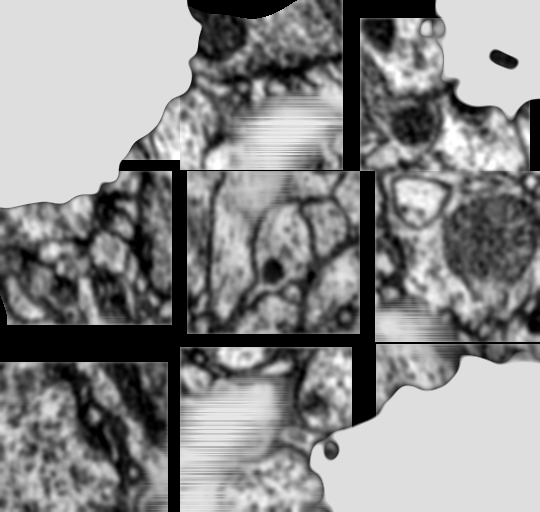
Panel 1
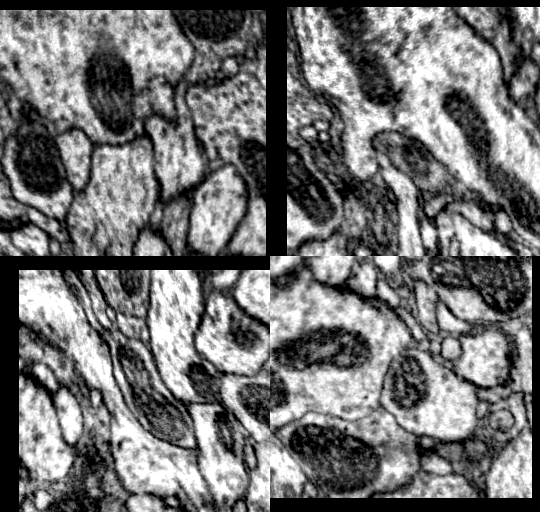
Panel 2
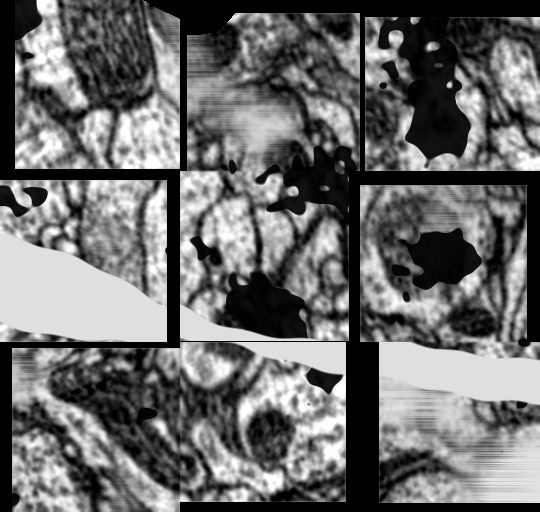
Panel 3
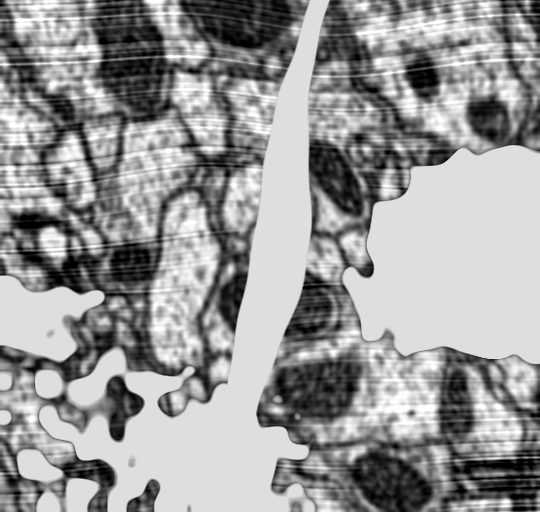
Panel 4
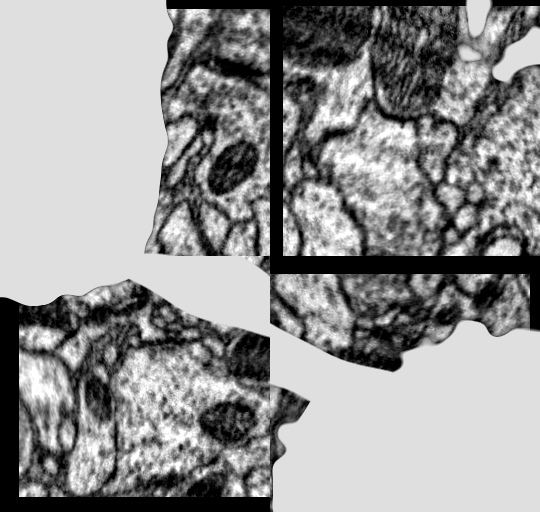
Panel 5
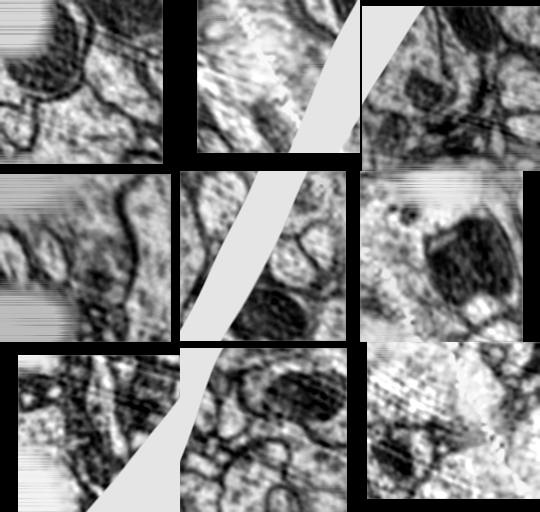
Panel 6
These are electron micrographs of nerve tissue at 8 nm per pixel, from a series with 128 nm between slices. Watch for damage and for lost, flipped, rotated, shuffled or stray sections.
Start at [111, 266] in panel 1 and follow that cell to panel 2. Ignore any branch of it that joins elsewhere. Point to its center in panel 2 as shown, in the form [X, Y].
[32, 242]

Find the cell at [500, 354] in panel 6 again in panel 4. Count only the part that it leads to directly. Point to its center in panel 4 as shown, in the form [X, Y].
[496, 374]

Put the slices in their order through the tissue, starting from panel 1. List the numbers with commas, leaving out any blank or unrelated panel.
1, 3, 5, 6, 4, 2

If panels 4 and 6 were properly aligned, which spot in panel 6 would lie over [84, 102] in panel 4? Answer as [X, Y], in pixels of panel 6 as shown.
[0, 95]

